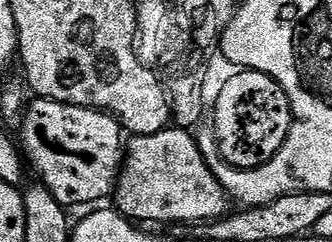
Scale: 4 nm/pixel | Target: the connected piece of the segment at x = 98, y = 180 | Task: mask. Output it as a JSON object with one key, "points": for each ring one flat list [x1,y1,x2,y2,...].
{"points":[[34,99,25,106,20,118,20,149,25,160,39,173,41,184,48,186,61,205,102,203,111,196,124,156,124,130,109,113,65,105,59,101]]}

